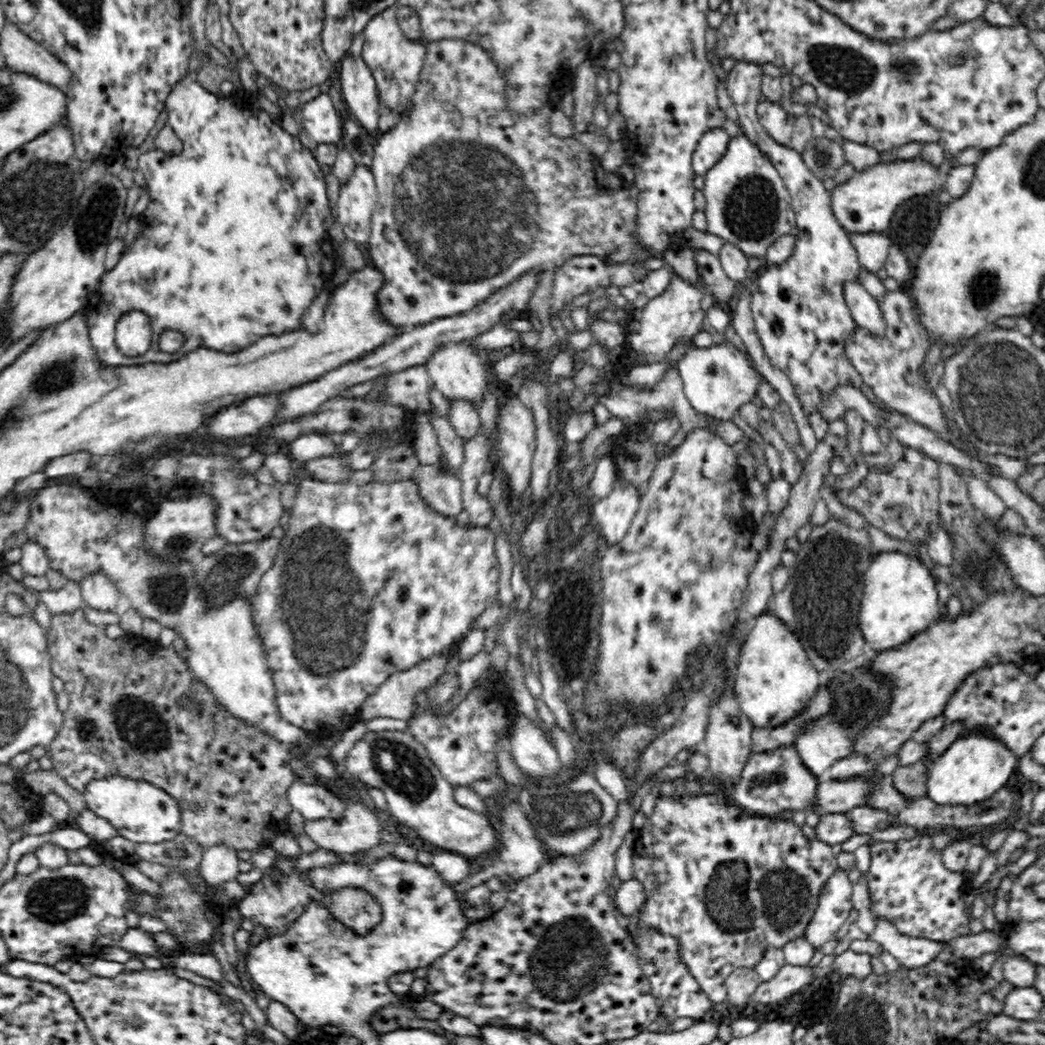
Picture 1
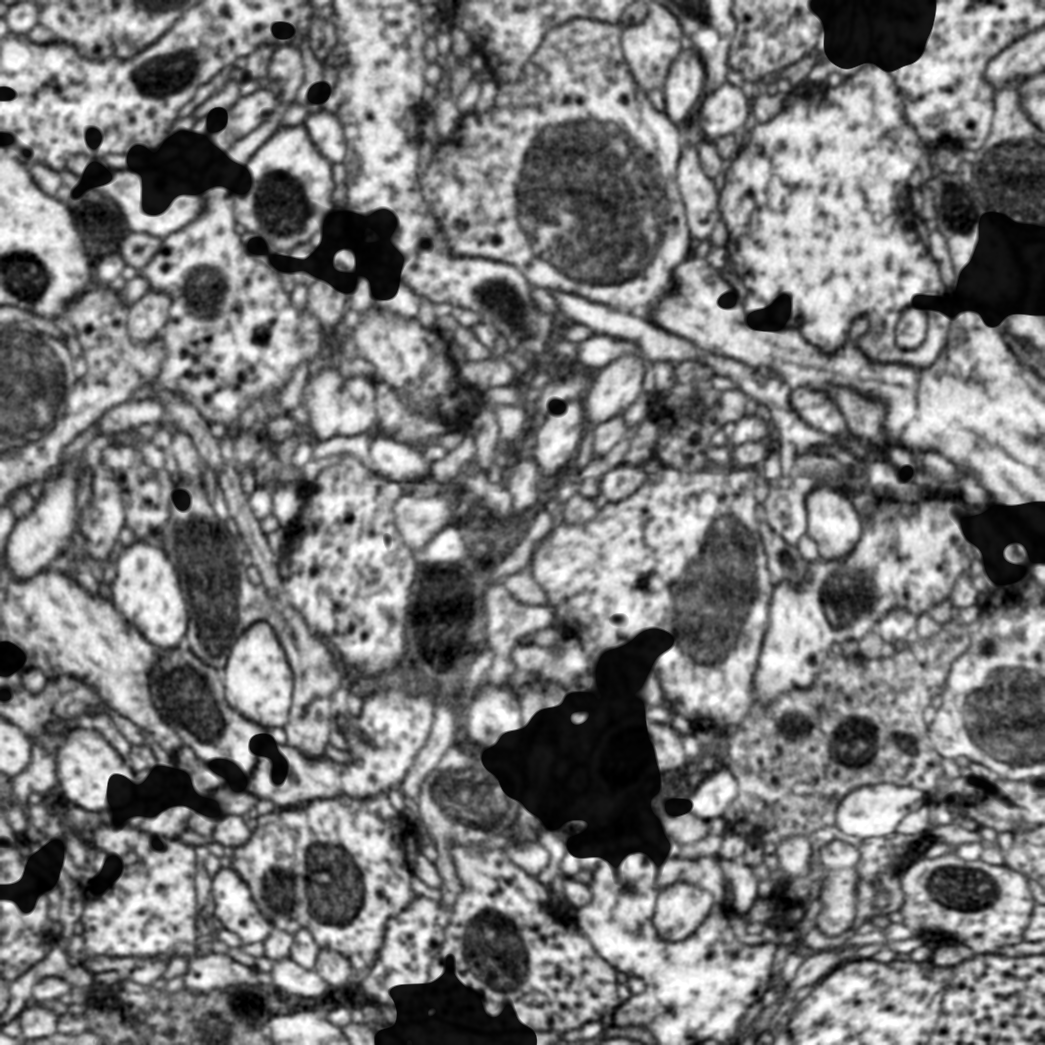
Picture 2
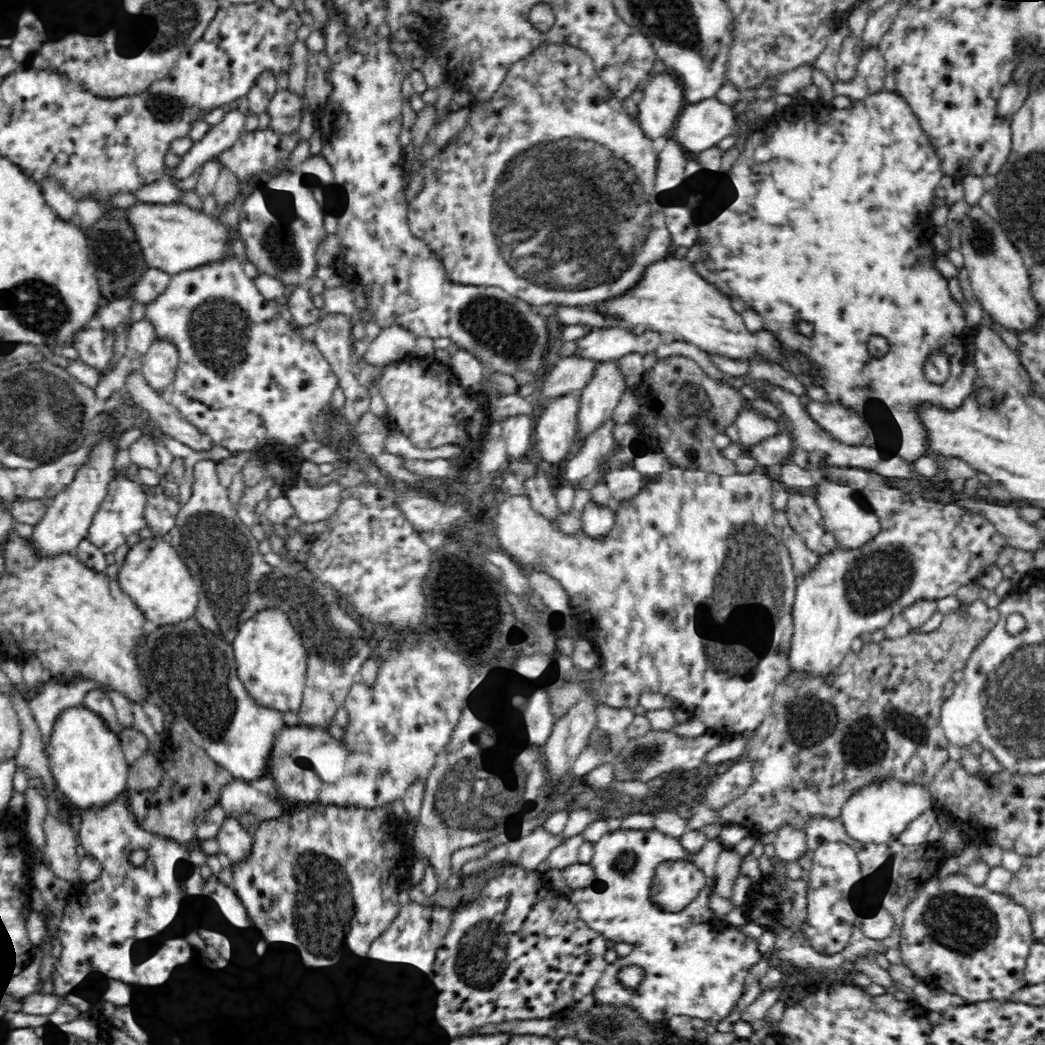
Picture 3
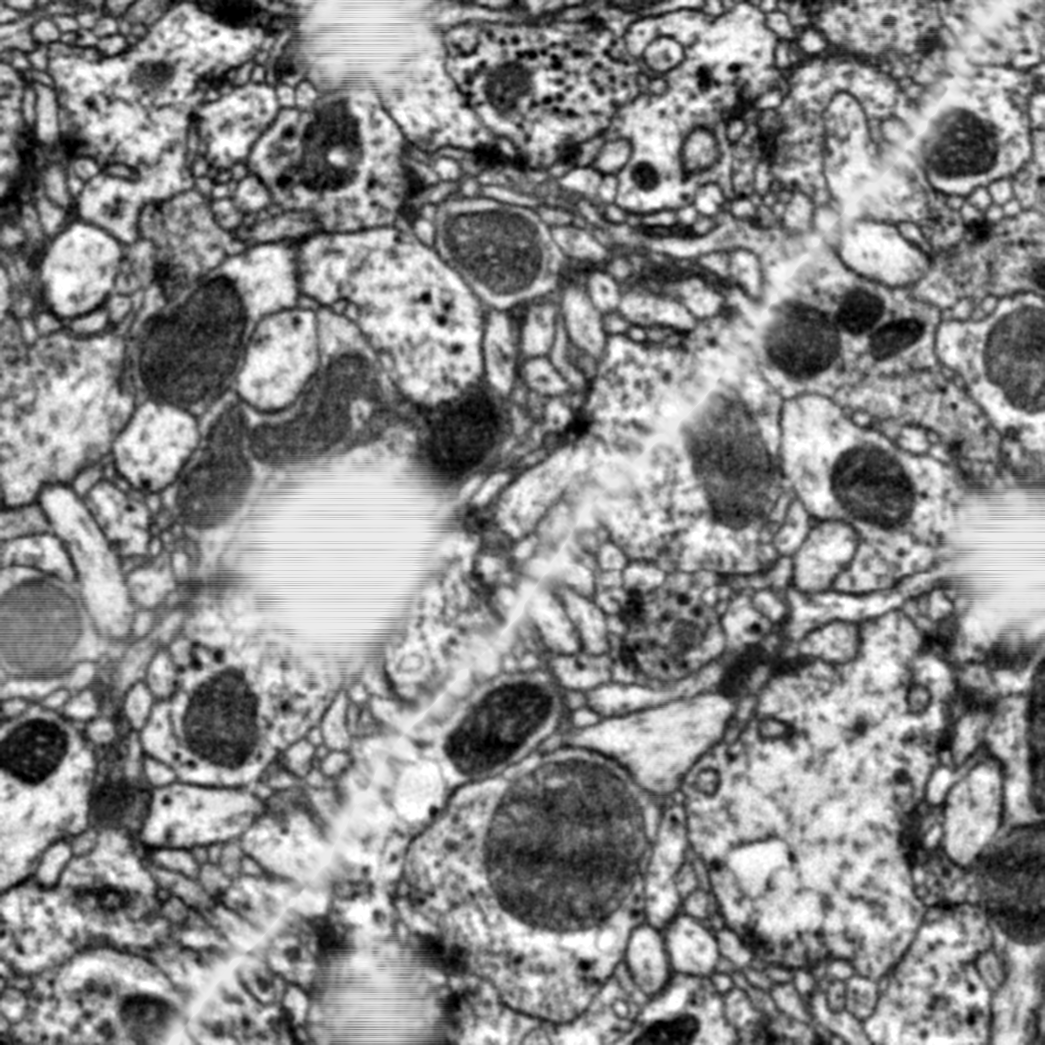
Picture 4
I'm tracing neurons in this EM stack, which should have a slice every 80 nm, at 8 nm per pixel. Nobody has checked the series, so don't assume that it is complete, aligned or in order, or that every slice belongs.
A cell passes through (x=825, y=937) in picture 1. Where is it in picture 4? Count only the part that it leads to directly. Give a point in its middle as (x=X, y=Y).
(x=135, y=109)

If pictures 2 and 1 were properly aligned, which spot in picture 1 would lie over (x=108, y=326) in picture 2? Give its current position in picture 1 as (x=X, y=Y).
(x=908, y=337)

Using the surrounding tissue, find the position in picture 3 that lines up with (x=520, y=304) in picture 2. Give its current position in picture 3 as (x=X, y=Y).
(x=505, y=319)

